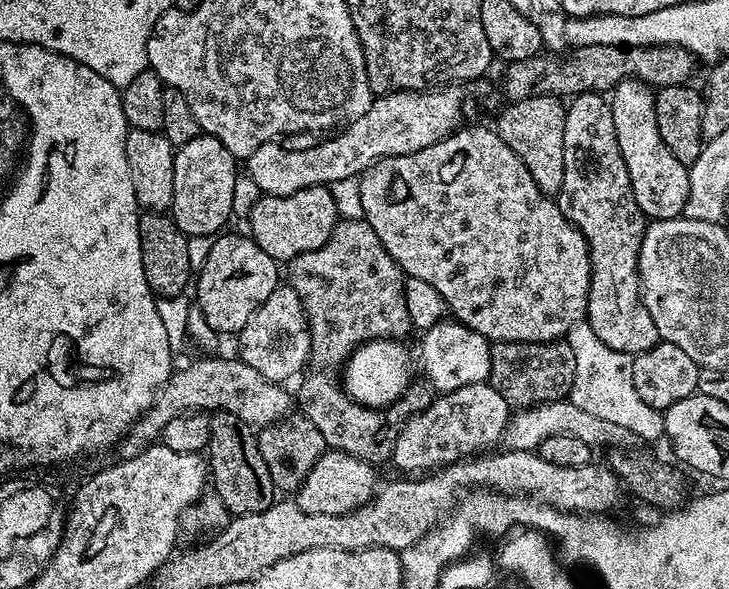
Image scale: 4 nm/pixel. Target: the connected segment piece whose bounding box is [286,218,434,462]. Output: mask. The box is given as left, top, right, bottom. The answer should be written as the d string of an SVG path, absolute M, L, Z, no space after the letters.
M363 218L357 220L341 219L334 226L330 238L318 250L298 254L286 264L287 287L298 294L304 307L304 316L308 320L310 330L310 354L306 371L303 373L304 381L300 384L300 400L298 396L299 411L322 433L325 445L337 452L345 452L359 460L377 462L387 461L392 455L392 447L398 434L406 426L412 416L417 416L426 406L430 406L434 399L434 389L427 382L409 383L408 389L392 404L383 406L369 406L351 400L344 390L341 372L348 357L354 349L365 344L367 340L386 340L389 338L404 338L407 332L413 331L410 314L406 314L406 298L404 297L404 281L406 277L399 266L390 258L386 246L378 242L378 234Z

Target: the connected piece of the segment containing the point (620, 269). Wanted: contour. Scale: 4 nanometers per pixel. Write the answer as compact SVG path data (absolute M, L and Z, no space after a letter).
M582 92L567 105L564 117L566 174L558 203L564 217L588 243L592 273L586 323L610 350L622 350L635 358L661 343L658 326L640 301L638 254L646 217L634 198L630 174L618 150L611 103L599 92Z

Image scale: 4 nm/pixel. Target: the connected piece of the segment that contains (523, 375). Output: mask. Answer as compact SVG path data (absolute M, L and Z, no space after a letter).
M564 338L550 342L493 343L488 380L516 410L563 400L574 386L574 350L570 350Z

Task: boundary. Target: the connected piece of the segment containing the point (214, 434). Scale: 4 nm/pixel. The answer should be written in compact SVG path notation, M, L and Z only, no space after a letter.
M216 412L212 416L206 449L206 468L210 473L211 487L212 484L216 487L213 488L214 495L224 503L233 517L258 514L277 503L278 493L270 478L270 470L266 470L266 462L262 462L256 432L234 414Z

